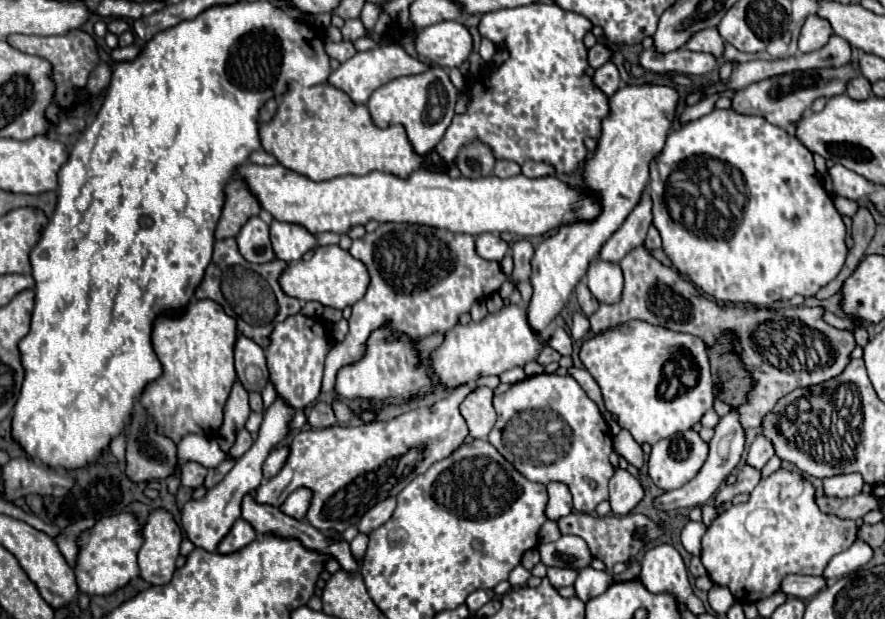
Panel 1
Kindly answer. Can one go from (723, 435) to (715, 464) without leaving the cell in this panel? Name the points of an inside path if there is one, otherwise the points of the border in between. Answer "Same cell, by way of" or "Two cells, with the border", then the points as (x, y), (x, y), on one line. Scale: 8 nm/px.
Same cell, by way of (714, 448)

